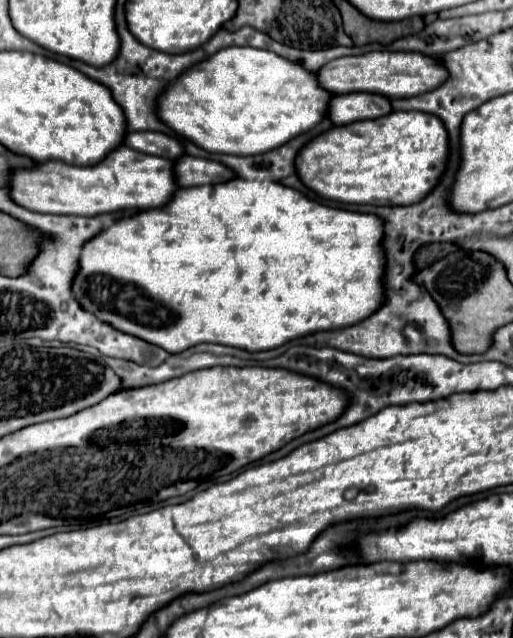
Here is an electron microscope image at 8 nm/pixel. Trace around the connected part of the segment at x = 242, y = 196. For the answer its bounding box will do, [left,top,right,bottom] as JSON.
[73,179,385,353]

